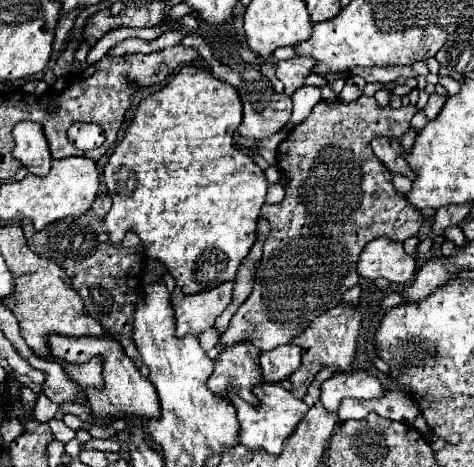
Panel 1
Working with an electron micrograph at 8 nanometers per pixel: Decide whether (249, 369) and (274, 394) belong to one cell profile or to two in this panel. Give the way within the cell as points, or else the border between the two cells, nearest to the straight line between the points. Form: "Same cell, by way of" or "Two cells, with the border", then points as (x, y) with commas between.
Two cells, with the border (231, 403), (230, 392), (235, 392), (243, 401), (259, 406), (260, 399), (257, 399), (253, 389), (256, 386), (266, 384), (266, 382)

